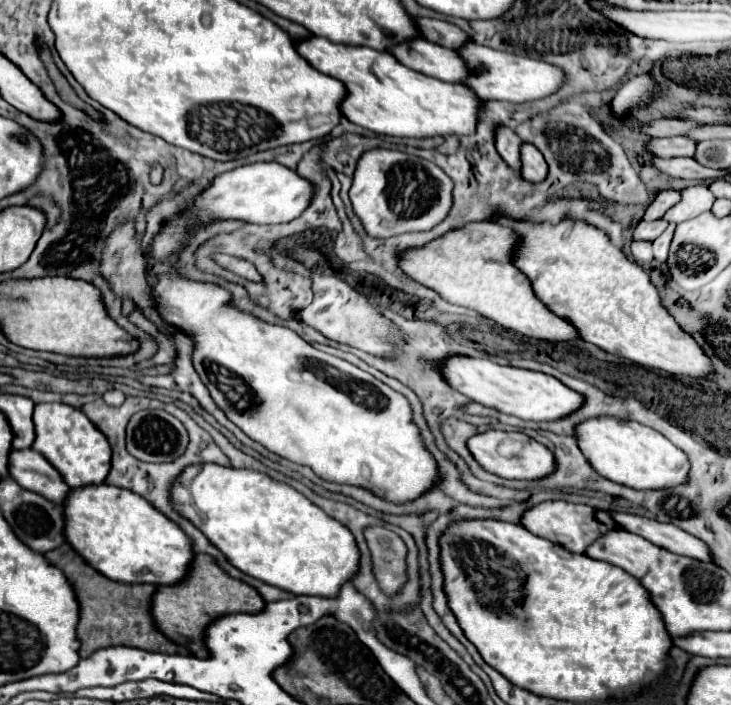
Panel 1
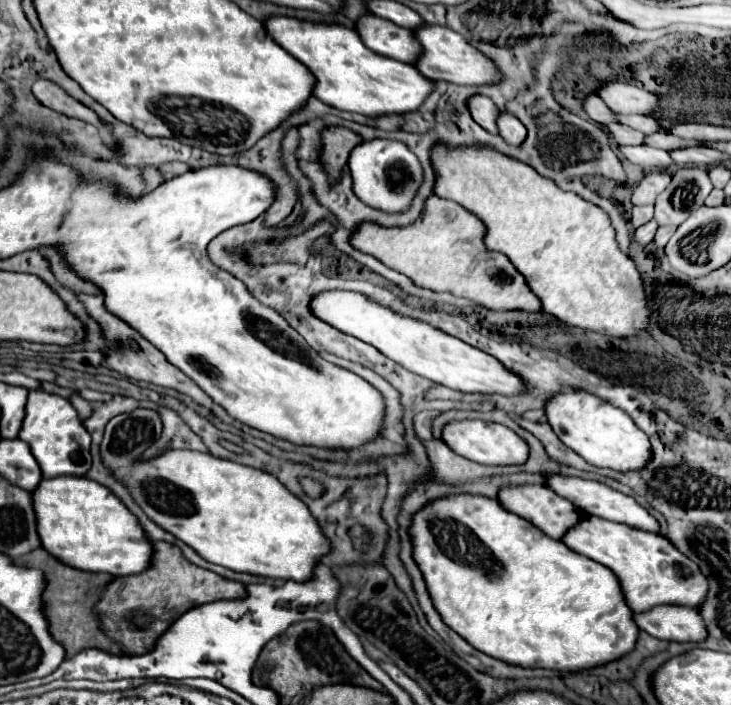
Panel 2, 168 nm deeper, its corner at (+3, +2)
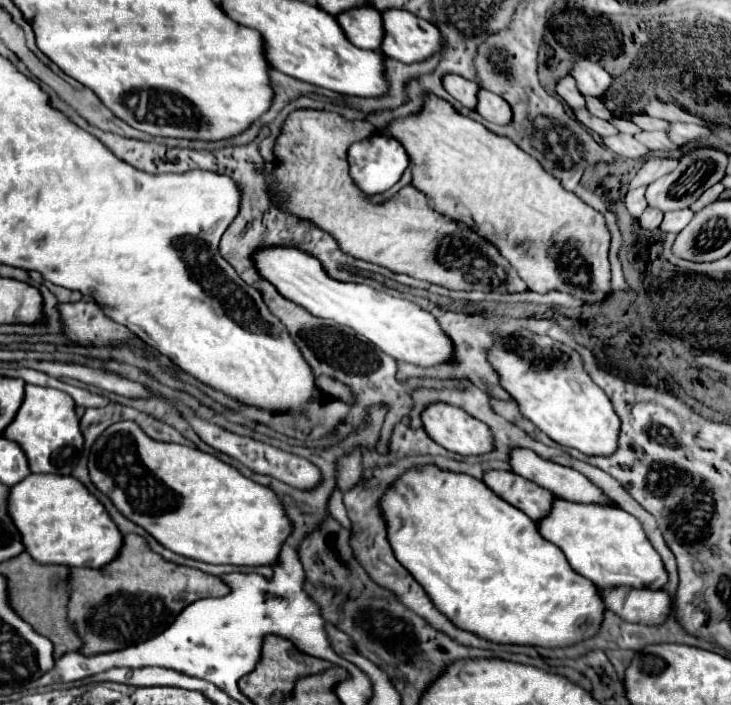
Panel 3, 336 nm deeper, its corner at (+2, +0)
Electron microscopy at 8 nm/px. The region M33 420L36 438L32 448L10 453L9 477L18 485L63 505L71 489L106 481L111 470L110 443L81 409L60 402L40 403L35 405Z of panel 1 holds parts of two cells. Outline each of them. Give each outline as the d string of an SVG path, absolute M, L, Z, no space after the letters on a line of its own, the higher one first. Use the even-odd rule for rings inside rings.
M60 402L35 405L36 438L32 448L46 457L71 489L101 485L111 470L111 446L100 428L82 412Z
M34 448L10 453L9 477L18 482L23 489L42 494L49 501L63 505L70 494L70 486L50 461Z

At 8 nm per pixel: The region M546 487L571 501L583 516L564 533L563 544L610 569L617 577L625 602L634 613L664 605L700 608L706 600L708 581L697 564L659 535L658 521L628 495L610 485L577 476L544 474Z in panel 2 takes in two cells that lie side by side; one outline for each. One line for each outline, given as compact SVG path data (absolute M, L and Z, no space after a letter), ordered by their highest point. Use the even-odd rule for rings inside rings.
M555 472L544 474L544 480L546 487L552 489L554 493L563 497L563 499L571 501L575 507L579 508L579 511L581 511L583 515L596 515L596 517L608 519L608 521L616 521L616 523L635 527L637 530L643 530L643 532L655 534L659 534L660 532L658 521L656 521L646 509L639 505L633 497L624 495L616 491L616 489L612 489L608 484Z
M583 515L560 539L571 551L610 569L617 577L625 602L634 613L664 605L700 608L706 600L708 581L697 564L659 534L643 532L596 515Z

